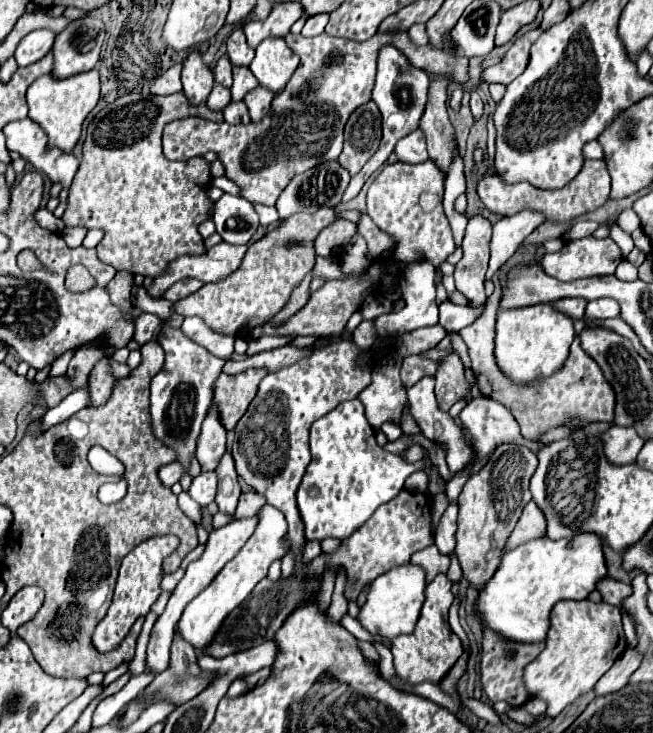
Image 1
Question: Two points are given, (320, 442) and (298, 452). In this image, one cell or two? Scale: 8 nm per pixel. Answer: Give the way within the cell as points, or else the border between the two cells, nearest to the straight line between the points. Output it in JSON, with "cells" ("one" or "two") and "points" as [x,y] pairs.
{"cells":"two","points":[[297,507],[296,493],[312,458],[309,447],[311,426],[319,418],[329,414],[340,403],[354,399]]}

